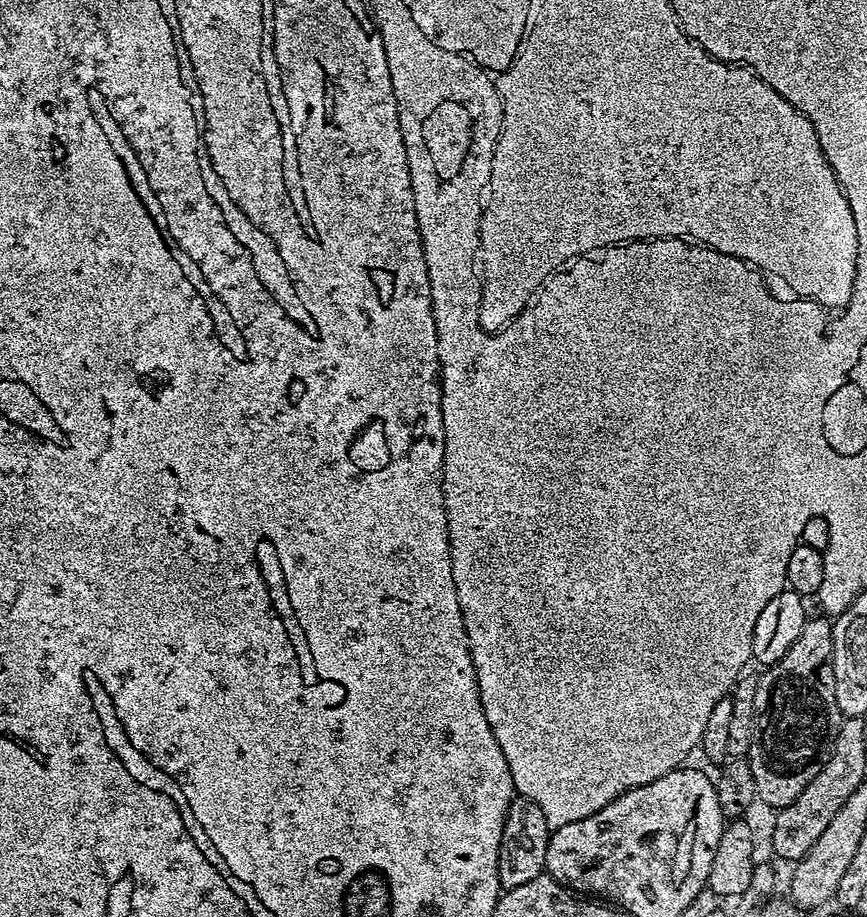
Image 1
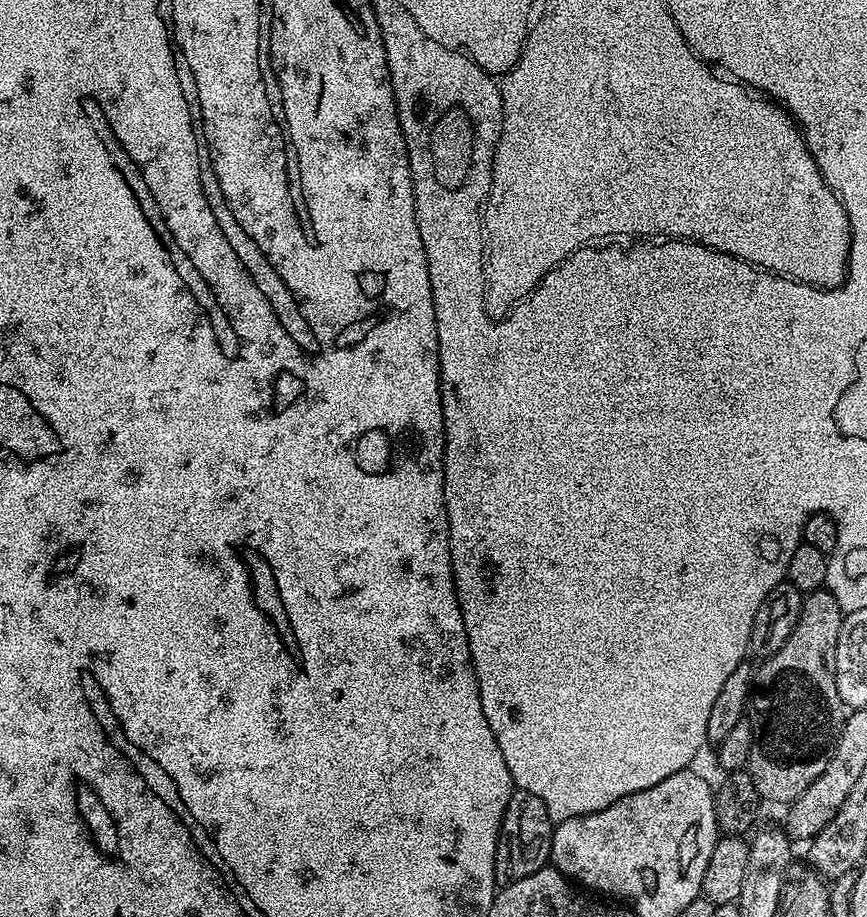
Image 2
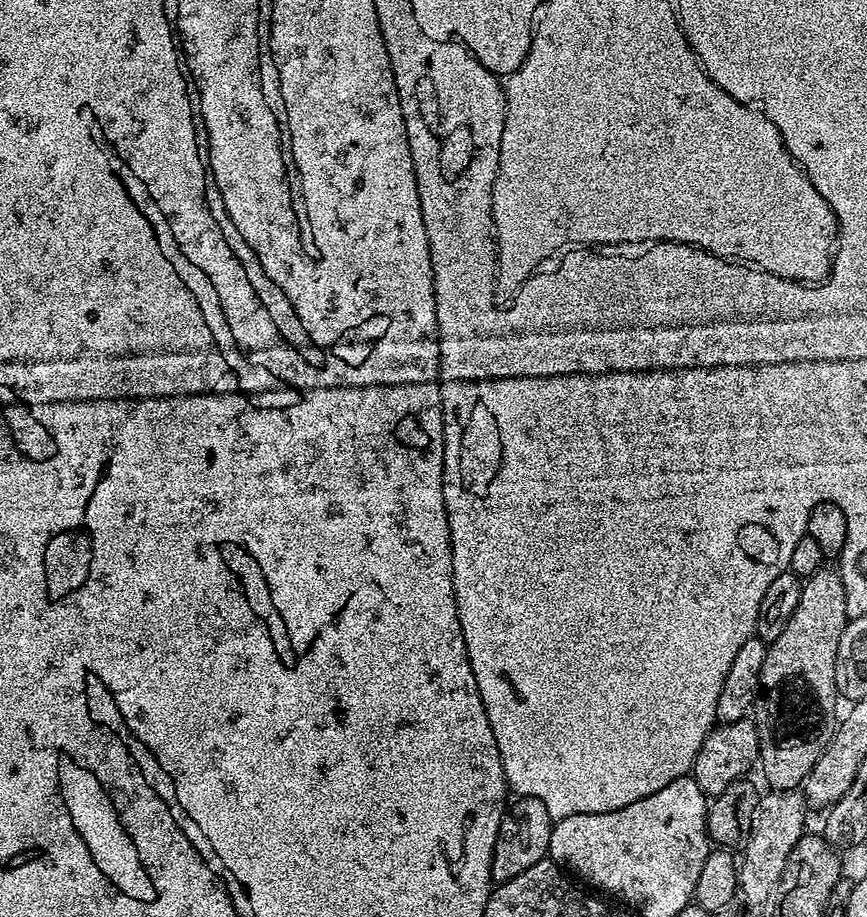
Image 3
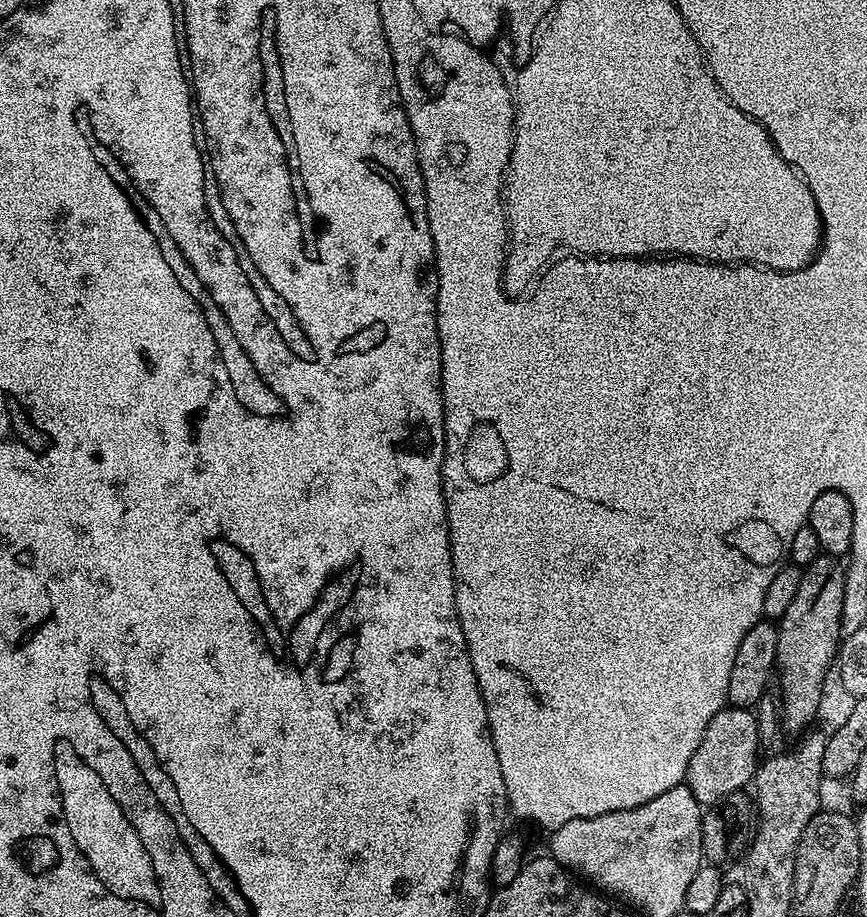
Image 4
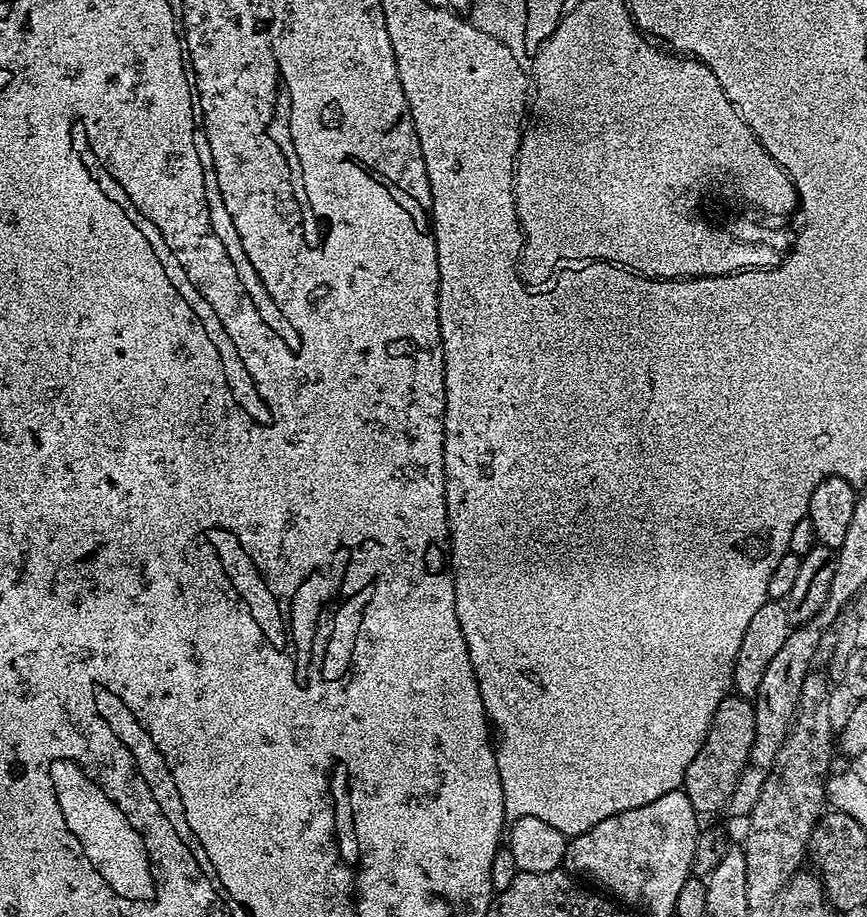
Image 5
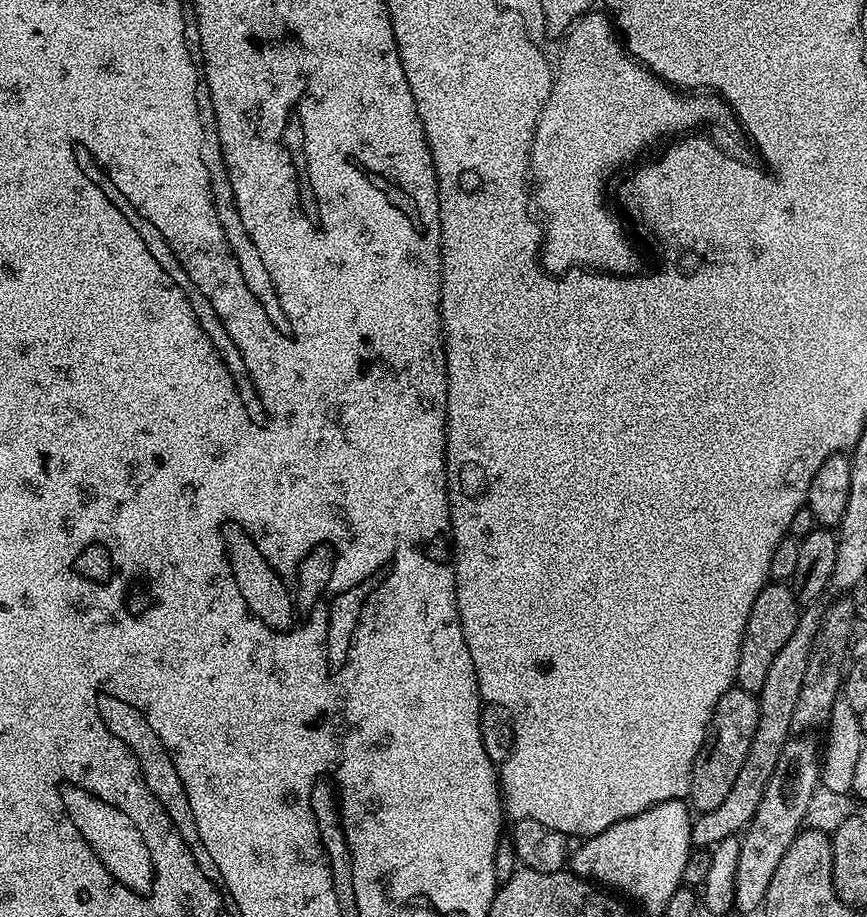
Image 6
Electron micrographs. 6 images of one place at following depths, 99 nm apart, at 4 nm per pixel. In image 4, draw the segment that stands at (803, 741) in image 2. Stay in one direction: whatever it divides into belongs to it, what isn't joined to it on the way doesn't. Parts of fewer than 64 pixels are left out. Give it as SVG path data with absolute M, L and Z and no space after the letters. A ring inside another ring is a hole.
M820 554L802 571L802 582L798 582L798 590L791 600L786 614L782 614L778 621L778 654L776 668L778 680L780 676L780 722L783 731L800 734L809 727L808 724L816 716L820 708L820 699L824 696L824 675L828 667L833 667L838 656L838 649L842 639L842 621L846 611L846 568L835 556Z

